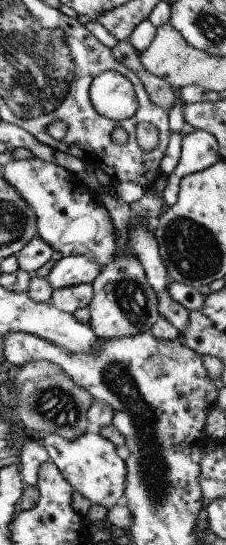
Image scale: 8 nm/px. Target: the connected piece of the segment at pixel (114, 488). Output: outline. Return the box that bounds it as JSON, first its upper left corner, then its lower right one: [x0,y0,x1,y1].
[40,429,126,510]

